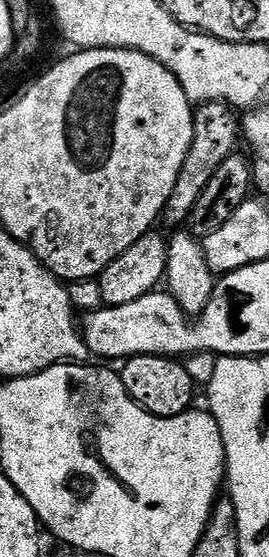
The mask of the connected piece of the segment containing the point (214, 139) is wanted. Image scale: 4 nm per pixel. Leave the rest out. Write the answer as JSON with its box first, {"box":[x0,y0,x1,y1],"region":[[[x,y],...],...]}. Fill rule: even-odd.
{"box":[164,103,240,229],"region":[[[204,103],[194,113],[194,137],[192,149],[188,149],[188,157],[184,157],[184,165],[180,169],[180,177],[176,177],[176,185],[172,189],[172,197],[168,197],[164,212],[164,223],[170,229],[178,229],[189,220],[194,212],[196,201],[200,201],[200,193],[208,189],[208,181],[212,181],[212,173],[224,165],[228,156],[235,154],[239,139],[240,115],[228,103]]]}

